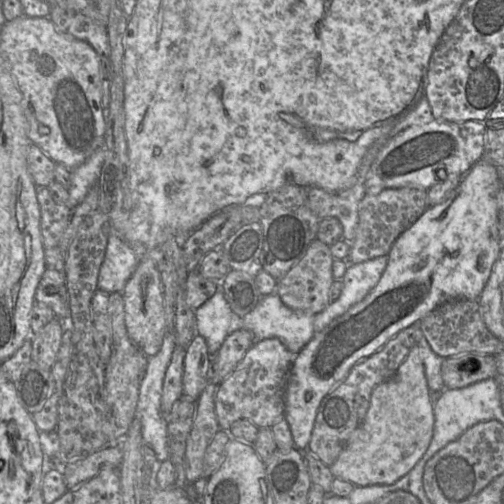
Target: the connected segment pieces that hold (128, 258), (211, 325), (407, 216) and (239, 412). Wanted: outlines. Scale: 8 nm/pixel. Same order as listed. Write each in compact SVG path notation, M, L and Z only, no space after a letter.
M112 231L108 237L105 257L98 275L98 289L106 293L123 292L127 281L135 272L141 258L134 253L128 242Z
M221 282L217 283L216 293L195 310L196 333L205 339L211 356L220 350L230 333L241 328L241 318L232 312L219 288Z
M412 186L384 189L378 194L365 194L358 206L358 225L348 263L358 264L388 255L395 240L428 208L427 190Z
M268 338L254 342L234 370L218 385L215 394L215 412L220 429L228 431L240 419L251 421L258 428L272 428L285 416L285 394L294 355L278 338Z

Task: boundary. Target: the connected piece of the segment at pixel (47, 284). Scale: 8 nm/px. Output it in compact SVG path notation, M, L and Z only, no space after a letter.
M46 268L37 286L35 300L50 307L59 320L70 320L69 295L64 272Z

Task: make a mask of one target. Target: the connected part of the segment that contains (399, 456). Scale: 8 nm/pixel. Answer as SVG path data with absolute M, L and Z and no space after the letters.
M415 344L395 374L376 386L371 394L370 407L336 461L329 467L334 477L354 486L393 484L408 474L426 452L433 436L434 409L427 385L420 348Z

